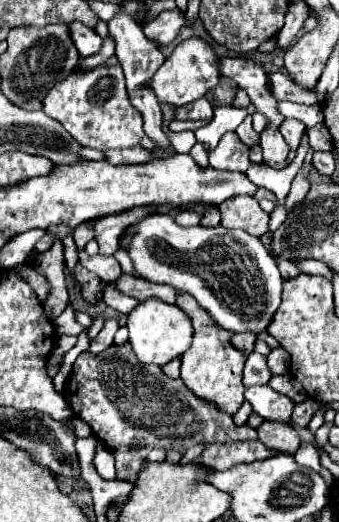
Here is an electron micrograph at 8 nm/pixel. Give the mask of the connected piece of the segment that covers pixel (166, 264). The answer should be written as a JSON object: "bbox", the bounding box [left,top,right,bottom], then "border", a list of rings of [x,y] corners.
{"bbox":[120,214,282,334],"border":[[[154,214],[138,224],[132,224],[128,228],[128,236],[120,238],[120,244],[128,248],[128,254],[136,270],[146,280],[156,284],[168,284],[182,294],[190,294],[214,318],[214,322],[224,326],[224,330],[228,332],[236,334],[266,332],[280,306],[282,276],[278,272],[278,266],[274,264],[274,258],[266,252],[264,244],[256,236],[246,234],[244,230],[230,230],[224,228],[222,224],[214,228],[204,228],[204,226],[182,228],[174,222],[174,216]]]}

